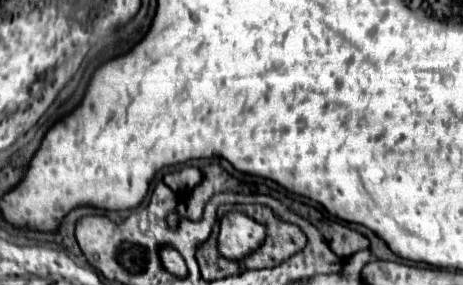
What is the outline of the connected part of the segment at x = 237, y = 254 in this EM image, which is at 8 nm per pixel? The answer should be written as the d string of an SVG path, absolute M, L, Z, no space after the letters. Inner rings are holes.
M230 212L222 220L218 248L226 258L242 258L264 242L264 228L240 212Z

